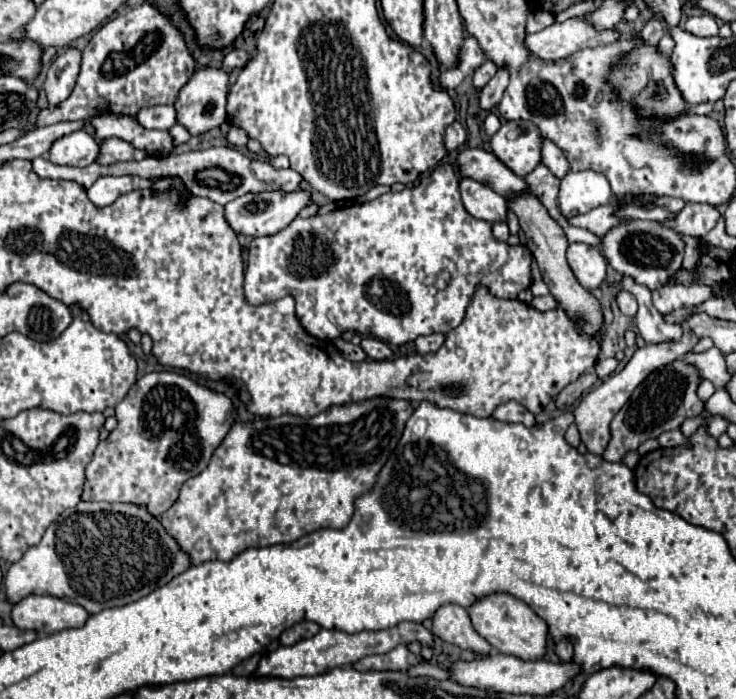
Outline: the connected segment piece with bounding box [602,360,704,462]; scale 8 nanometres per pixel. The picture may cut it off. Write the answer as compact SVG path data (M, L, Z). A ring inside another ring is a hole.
M674 360L668 366L654 370L632 394L628 404L612 420L612 440L602 458L608 462L622 462L622 456L630 450L636 450L644 440L658 438L666 430L680 428L686 418L698 416L704 410L704 404L696 396L696 390L702 382L696 366L690 366L686 360Z

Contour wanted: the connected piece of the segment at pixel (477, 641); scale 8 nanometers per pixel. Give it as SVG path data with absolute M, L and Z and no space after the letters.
M444 604L434 612L432 634L458 648L474 650L478 654L490 652L490 644L472 628L466 608L458 604Z

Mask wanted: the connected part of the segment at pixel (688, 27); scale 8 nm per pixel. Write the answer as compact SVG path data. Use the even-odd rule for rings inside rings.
M706 12L688 16L688 20L684 24L684 30L694 34L694 36L718 36L716 18L712 14L706 14Z

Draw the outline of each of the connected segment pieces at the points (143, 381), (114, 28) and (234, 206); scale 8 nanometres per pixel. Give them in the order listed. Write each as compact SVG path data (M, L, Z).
M150 372L134 382L134 386L128 390L122 402L116 406L116 430L110 432L110 436L98 444L92 462L86 466L86 482L82 500L86 502L128 502L136 506L146 506L146 510L152 516L160 516L166 512L174 500L178 498L180 486L200 474L208 462L212 452L220 446L224 436L230 430L230 424L234 420L234 408L232 402L216 394L192 378L178 374L178 372Z
M144 2L94 32L82 52L80 76L70 98L58 108L40 110L36 126L64 120L90 120L102 112L134 116L146 106L174 104L178 90L190 82L194 72L196 62L182 32L154 4Z
M302 190L292 192L292 194L284 194L284 192L246 194L246 196L240 196L240 198L232 200L228 206L224 206L224 216L226 216L230 228L236 234L244 234L244 236L258 238L258 236L276 234L282 228L286 228L308 202L310 202L310 194L306 194Z

